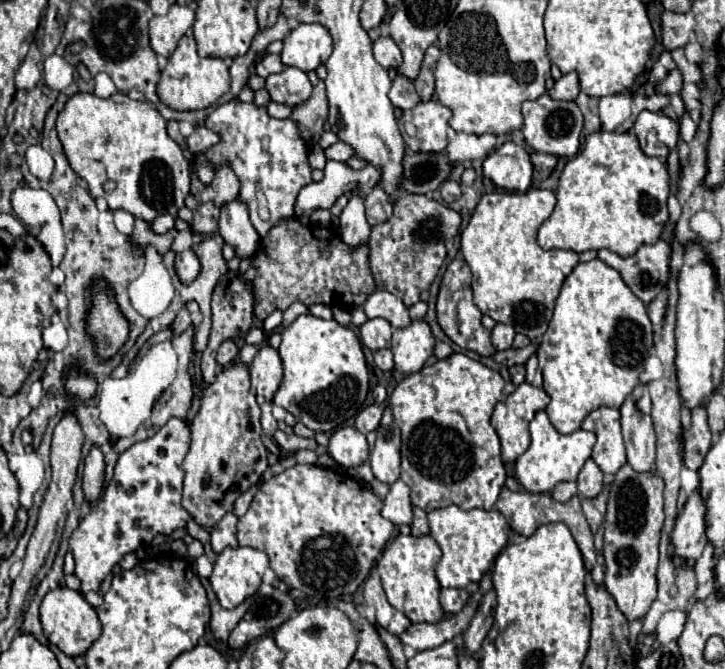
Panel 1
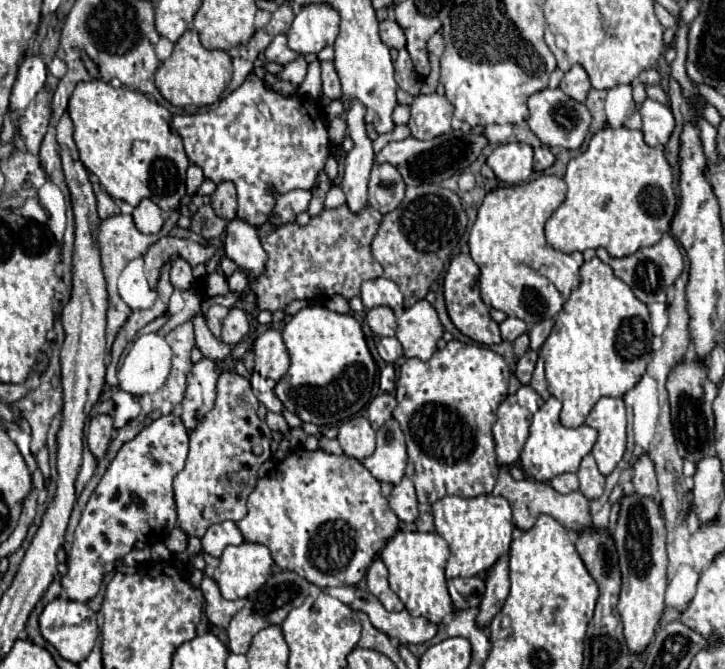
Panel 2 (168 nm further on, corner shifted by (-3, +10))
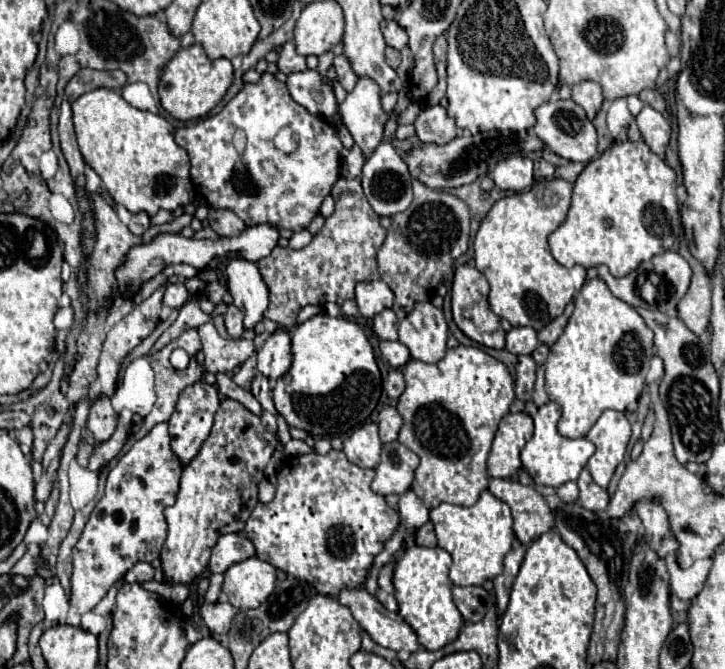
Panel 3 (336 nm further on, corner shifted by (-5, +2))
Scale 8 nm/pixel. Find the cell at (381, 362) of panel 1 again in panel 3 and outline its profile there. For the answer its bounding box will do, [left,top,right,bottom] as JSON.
[380,342,410,368]

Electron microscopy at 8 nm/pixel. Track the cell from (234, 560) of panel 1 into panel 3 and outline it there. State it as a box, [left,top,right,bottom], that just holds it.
[224,556,276,608]

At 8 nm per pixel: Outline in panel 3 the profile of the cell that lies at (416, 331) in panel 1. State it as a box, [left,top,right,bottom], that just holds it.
[398,302,448,364]

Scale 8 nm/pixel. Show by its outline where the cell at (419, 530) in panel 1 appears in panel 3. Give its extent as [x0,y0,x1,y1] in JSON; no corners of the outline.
[416,522,436,548]

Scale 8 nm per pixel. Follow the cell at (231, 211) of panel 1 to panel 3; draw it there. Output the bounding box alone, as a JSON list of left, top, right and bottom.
[226,258,268,330]

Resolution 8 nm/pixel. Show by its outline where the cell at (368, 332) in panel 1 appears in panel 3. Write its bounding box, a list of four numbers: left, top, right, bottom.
[374,310,398,340]

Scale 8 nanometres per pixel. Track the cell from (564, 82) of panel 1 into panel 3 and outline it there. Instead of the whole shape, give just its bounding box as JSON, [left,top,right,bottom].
[572,80,602,120]

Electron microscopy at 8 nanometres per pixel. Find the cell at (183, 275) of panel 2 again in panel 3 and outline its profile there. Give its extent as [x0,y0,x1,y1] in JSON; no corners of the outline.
[164,282,190,308]

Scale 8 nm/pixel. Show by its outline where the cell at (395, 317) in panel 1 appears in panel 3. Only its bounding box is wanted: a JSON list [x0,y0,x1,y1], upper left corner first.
[356,280,394,318]

